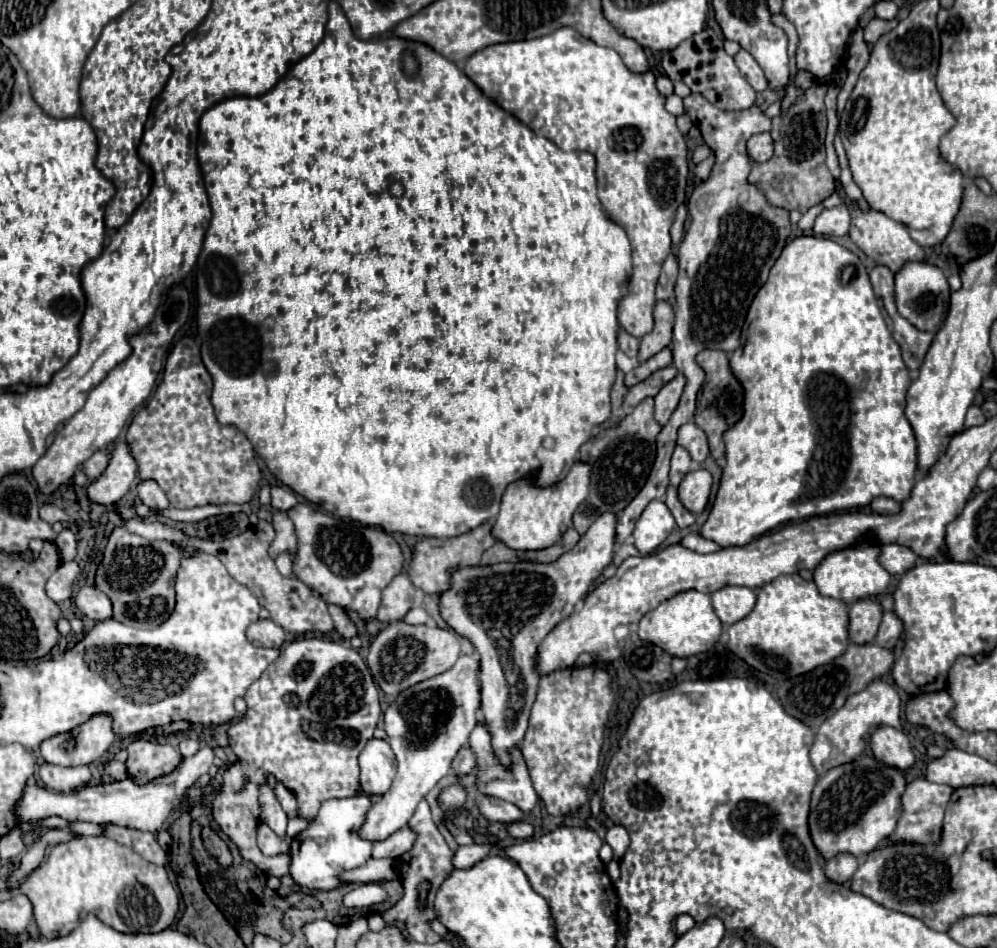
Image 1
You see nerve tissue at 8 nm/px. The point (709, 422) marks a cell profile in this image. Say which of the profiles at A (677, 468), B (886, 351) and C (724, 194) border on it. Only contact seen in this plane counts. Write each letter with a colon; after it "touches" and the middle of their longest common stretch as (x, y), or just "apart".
A: apart
B: touches (741, 416)
C: touches (702, 383)

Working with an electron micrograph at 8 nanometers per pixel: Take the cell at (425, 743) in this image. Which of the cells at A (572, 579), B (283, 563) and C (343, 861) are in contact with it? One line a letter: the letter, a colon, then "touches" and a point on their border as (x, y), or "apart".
A: touches (480, 686)
B: apart
C: touches (362, 825)

